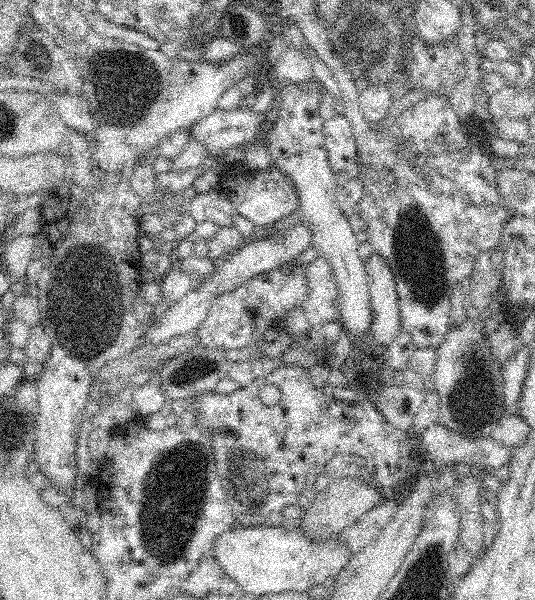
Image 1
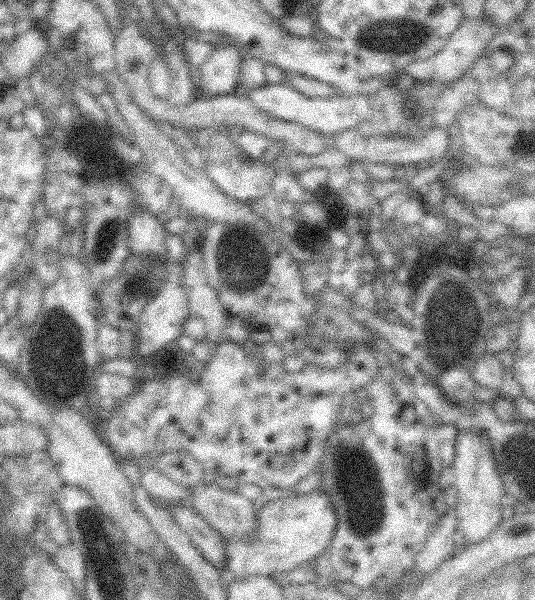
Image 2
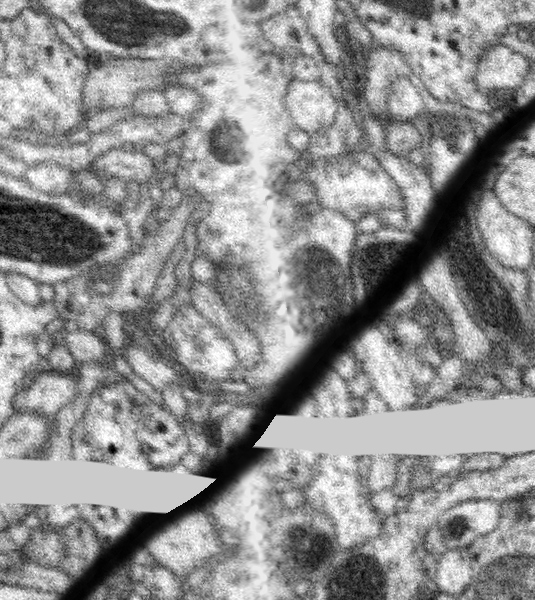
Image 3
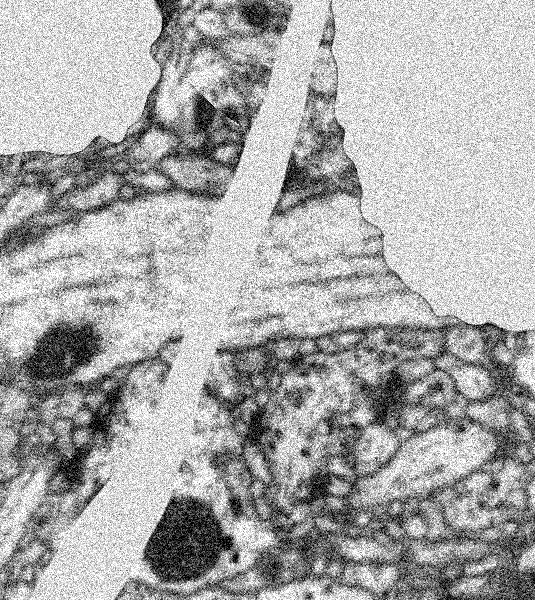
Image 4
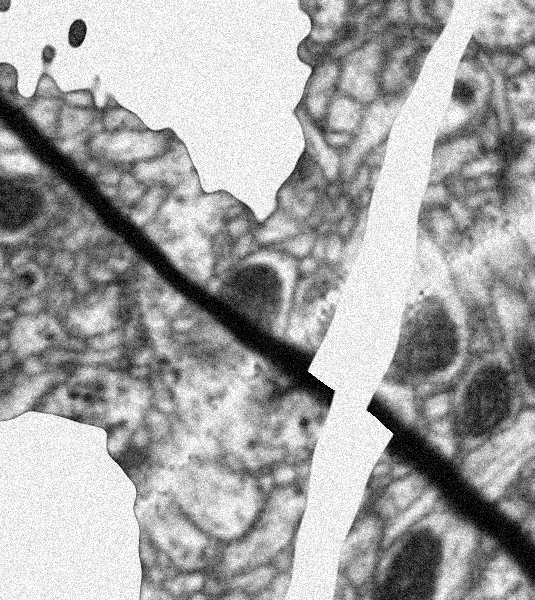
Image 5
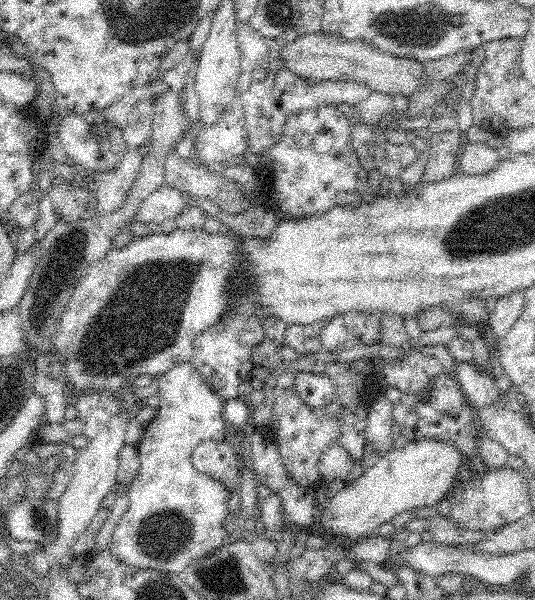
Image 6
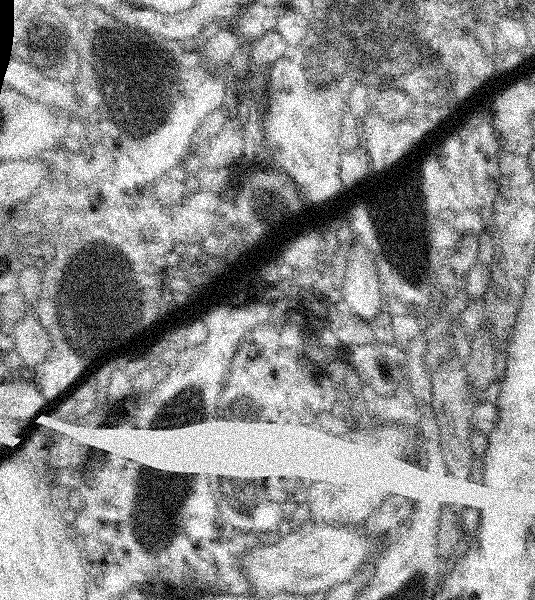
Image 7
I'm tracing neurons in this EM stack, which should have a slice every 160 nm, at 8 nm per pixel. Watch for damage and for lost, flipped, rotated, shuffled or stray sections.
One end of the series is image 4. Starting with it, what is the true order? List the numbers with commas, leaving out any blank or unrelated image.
4, 6, 3, 5, 2, 1, 7

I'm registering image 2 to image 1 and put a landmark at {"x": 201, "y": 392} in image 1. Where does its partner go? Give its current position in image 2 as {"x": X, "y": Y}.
{"x": 329, "y": 371}

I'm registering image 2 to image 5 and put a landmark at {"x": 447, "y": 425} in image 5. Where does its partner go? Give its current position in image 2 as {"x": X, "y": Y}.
{"x": 95, "y": 374}

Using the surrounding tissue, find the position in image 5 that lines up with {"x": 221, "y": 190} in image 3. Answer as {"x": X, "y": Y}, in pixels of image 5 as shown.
{"x": 164, "y": 208}

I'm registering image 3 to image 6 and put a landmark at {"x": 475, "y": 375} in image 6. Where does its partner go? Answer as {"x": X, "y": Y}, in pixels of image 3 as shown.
{"x": 76, "y": 371}

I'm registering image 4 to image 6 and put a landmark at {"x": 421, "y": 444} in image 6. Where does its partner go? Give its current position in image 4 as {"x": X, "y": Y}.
{"x": 427, "y": 443}

